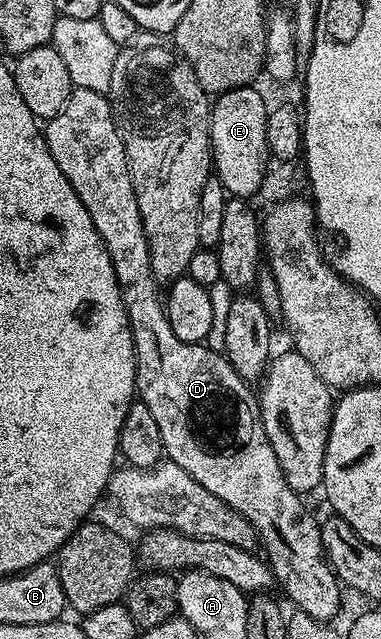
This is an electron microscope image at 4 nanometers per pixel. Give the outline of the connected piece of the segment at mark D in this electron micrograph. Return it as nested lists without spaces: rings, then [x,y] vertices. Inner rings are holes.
[[[75,87],[64,110],[60,110],[56,118],[45,121],[44,135],[52,158],[56,158],[56,166],[60,166],[60,170],[64,170],[64,178],[72,182],[80,202],[84,202],[92,222],[96,222],[96,230],[112,258],[116,282],[120,286],[130,333],[134,339],[136,396],[140,403],[152,410],[156,418],[160,438],[164,438],[165,459],[196,478],[196,482],[200,482],[204,490],[216,494],[220,502],[232,506],[232,510],[236,510],[252,525],[260,541],[260,548],[262,544],[261,551],[274,573],[277,587],[286,591],[287,598],[295,604],[293,607],[297,611],[323,622],[333,621],[333,616],[342,608],[344,588],[338,579],[338,573],[330,567],[330,562],[322,550],[319,517],[314,517],[306,509],[306,504],[302,501],[305,499],[299,492],[292,490],[292,486],[288,486],[284,470],[280,470],[276,450],[272,450],[272,442],[268,442],[268,438],[262,435],[259,397],[250,393],[251,385],[242,380],[240,374],[236,374],[236,370],[221,351],[213,352],[206,348],[205,343],[180,342],[180,338],[172,334],[172,326],[166,317],[163,293],[158,293],[160,281],[154,277],[152,270],[150,243],[146,241],[146,231],[140,218],[126,147],[109,99],[96,90]]]

